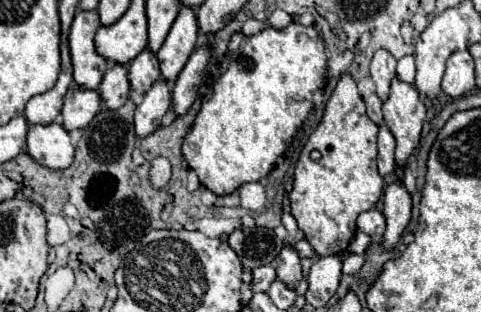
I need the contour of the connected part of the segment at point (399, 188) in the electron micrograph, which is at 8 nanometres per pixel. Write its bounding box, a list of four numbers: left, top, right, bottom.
[384,183,412,249]

